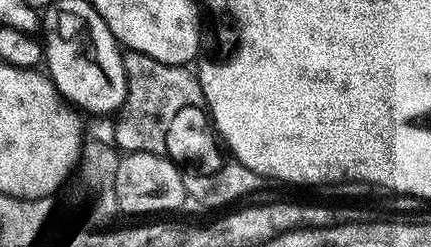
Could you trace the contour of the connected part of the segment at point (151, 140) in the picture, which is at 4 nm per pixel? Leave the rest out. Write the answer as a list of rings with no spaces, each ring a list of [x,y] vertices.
[[[132,51],[124,54],[125,59],[125,101],[115,114],[117,126],[113,137],[118,150],[125,153],[154,153],[167,157],[167,137],[175,117],[181,113],[177,107],[189,103],[189,95],[203,95],[203,87],[197,82],[197,74],[184,65],[159,63],[146,53]]]

